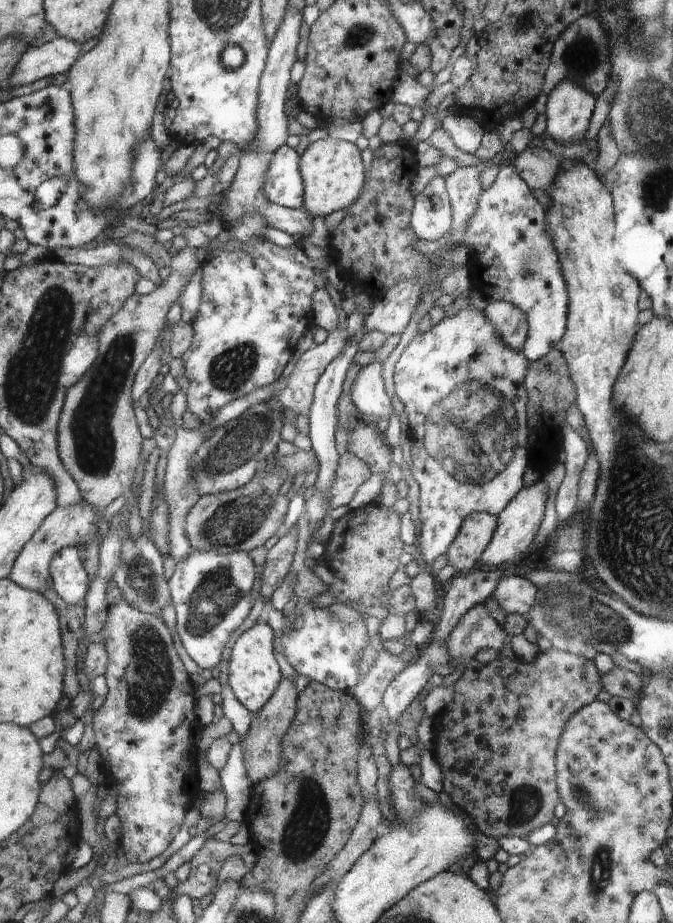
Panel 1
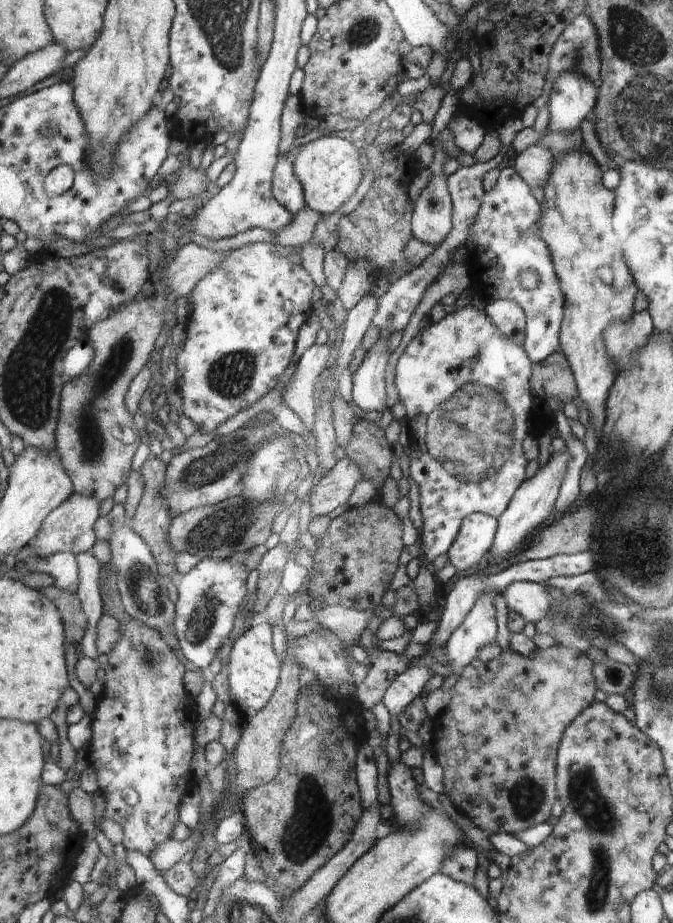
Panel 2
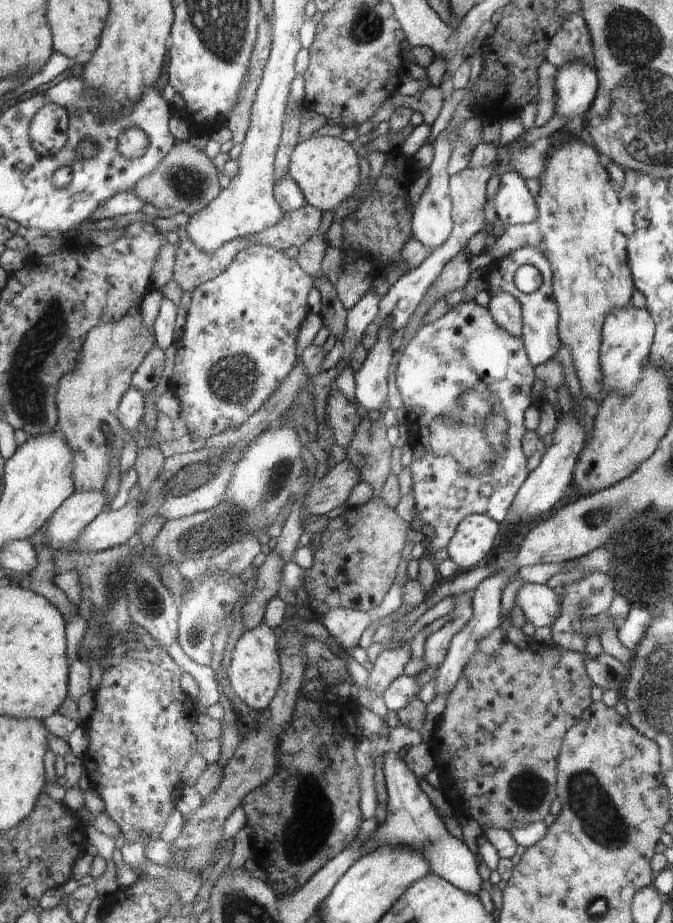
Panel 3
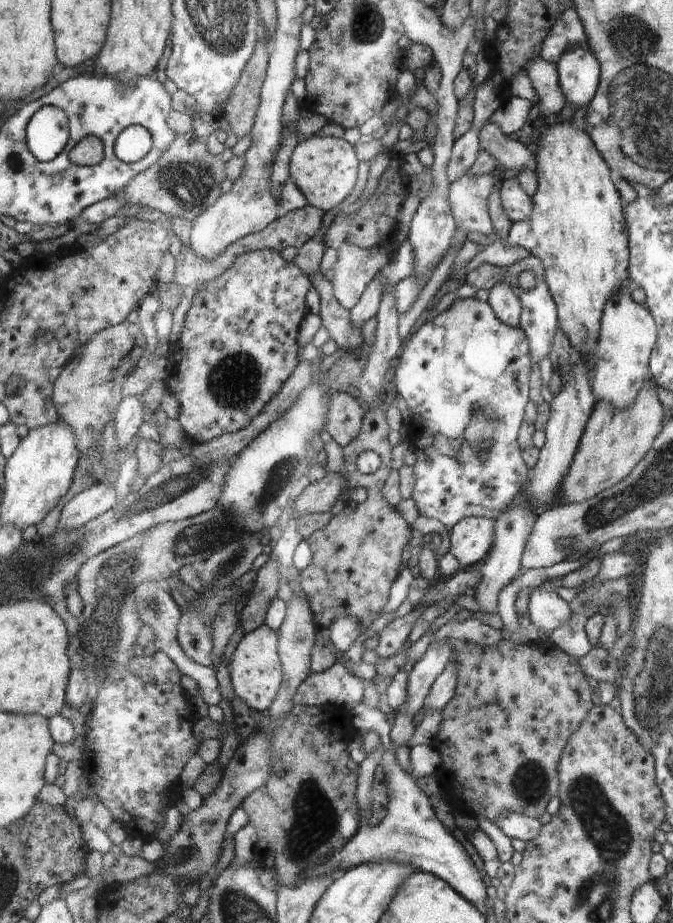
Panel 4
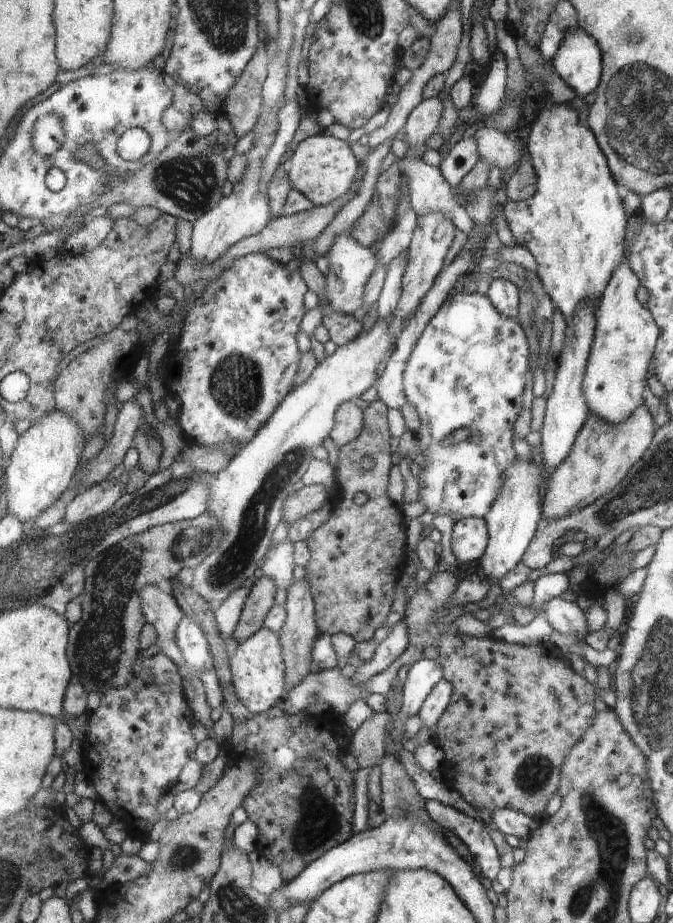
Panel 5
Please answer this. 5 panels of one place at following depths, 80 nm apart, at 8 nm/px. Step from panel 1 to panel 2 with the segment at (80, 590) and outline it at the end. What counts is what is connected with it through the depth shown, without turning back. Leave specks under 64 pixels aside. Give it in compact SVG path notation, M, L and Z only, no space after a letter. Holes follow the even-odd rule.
M26 545L18 555L17 564L29 567L33 572L46 572L56 579L56 586L75 594L80 588L80 564L77 551L65 550L48 557L35 555L33 548Z

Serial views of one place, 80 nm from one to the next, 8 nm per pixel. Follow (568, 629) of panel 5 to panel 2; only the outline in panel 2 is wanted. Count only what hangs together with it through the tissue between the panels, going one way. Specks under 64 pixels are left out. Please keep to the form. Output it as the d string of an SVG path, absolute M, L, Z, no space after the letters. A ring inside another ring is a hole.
M516 581L509 584L500 594L510 612L514 611L525 618L526 622L534 624L548 614L553 601L546 585L530 581Z

